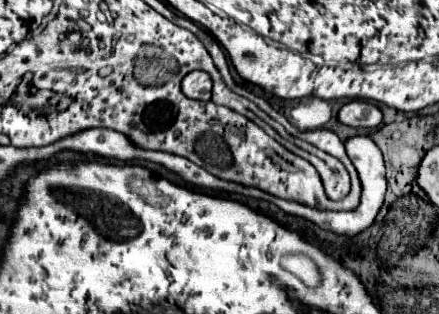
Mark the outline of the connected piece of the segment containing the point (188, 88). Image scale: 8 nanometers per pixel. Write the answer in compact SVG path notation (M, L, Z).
M190 71L184 79L182 79L182 91L186 97L190 99L198 99L198 101L208 101L212 95L212 79L208 73L204 71Z

